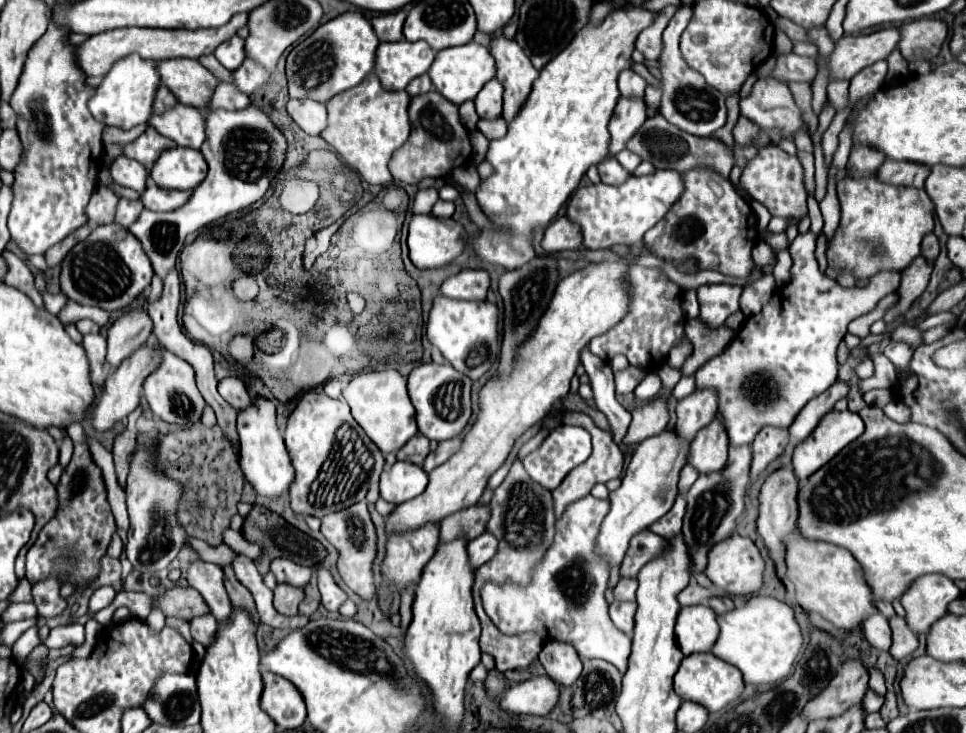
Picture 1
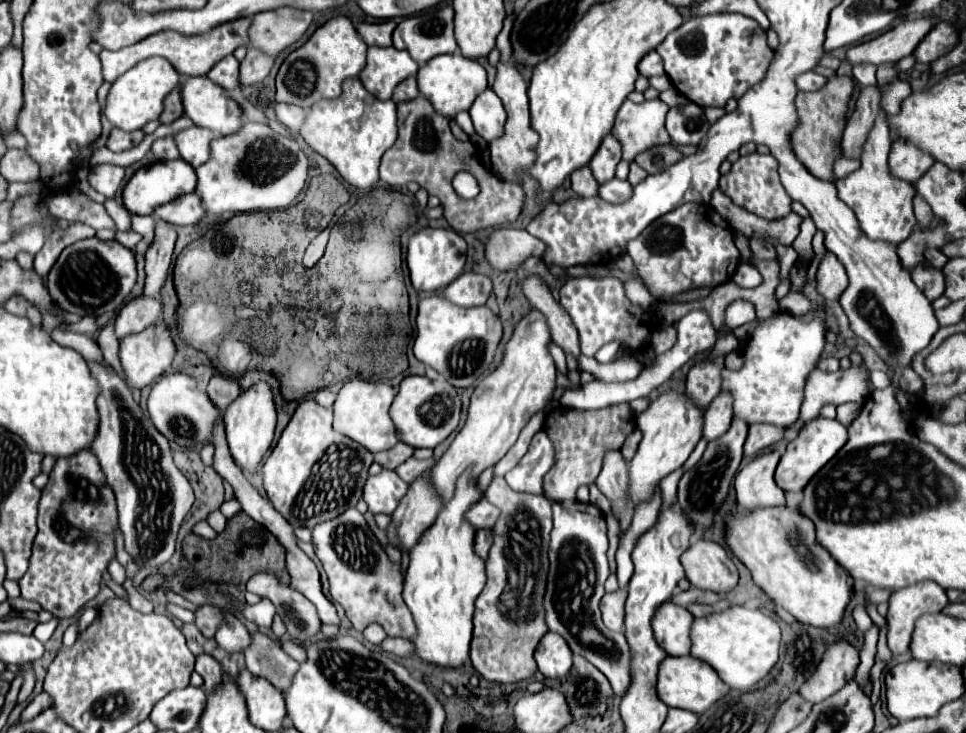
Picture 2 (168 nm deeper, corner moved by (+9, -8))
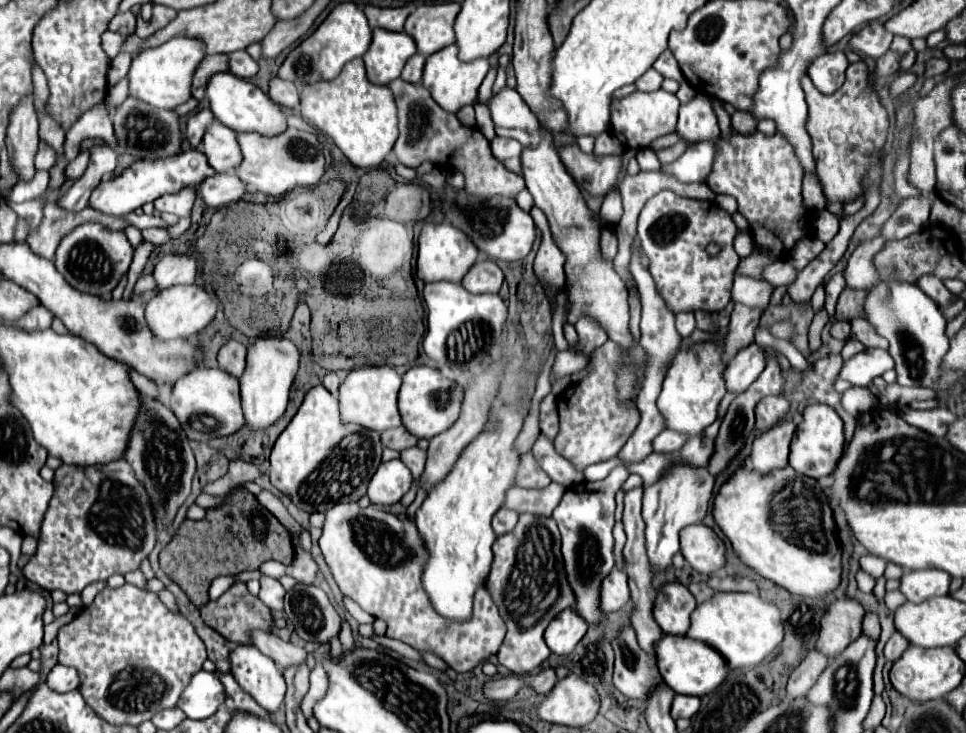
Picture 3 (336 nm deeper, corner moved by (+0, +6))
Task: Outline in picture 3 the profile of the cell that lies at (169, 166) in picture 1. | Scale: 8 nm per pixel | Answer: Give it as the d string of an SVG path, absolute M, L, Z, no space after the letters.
M186 149L186 151L180 151L178 155L172 155L166 159L136 161L122 175L110 179L108 183L100 183L98 189L94 189L94 193L90 197L90 207L94 207L102 213L120 217L120 215L126 215L138 207L142 207L144 203L156 201L158 197L174 195L174 193L182 191L184 187L194 187L194 185L202 183L206 177L212 177L214 173L216 171L208 165L206 155L200 153L198 149Z

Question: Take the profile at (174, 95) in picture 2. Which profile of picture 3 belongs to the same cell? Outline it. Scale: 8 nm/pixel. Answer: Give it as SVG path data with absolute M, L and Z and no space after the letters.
M210 55L210 57L204 57L202 63L198 65L196 73L194 73L194 81L192 81L192 97L196 101L202 101L204 99L204 89L206 89L206 81L210 75L214 73L220 73L220 71L226 71L228 65L226 65L226 55Z

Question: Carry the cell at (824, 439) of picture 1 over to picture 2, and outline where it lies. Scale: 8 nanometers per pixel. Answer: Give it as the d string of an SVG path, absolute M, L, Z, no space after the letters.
M825 417L811 419L801 427L799 435L787 445L787 451L783 453L775 471L777 485L783 491L803 491L805 485L813 479L813 475L837 455L837 451L843 447L845 441L847 441L847 429L837 419L825 419Z

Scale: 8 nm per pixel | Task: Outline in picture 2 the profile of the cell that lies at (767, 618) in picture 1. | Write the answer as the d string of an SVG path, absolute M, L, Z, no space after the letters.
M729 607L707 617L697 617L691 625L689 637L691 655L709 663L731 689L739 691L751 691L779 659L779 623L759 609Z

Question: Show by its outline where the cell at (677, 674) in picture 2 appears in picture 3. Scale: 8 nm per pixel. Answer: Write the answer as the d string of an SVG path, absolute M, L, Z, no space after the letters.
M664 635L662 641L658 641L658 669L666 685L670 685L676 693L696 697L712 693L728 675L726 659L716 649L690 637L670 637L670 635Z

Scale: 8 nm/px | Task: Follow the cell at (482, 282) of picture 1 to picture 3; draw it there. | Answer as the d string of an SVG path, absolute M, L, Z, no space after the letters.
M484 259L470 267L470 271L462 279L462 287L470 293L498 293L502 281L502 269L494 261Z

